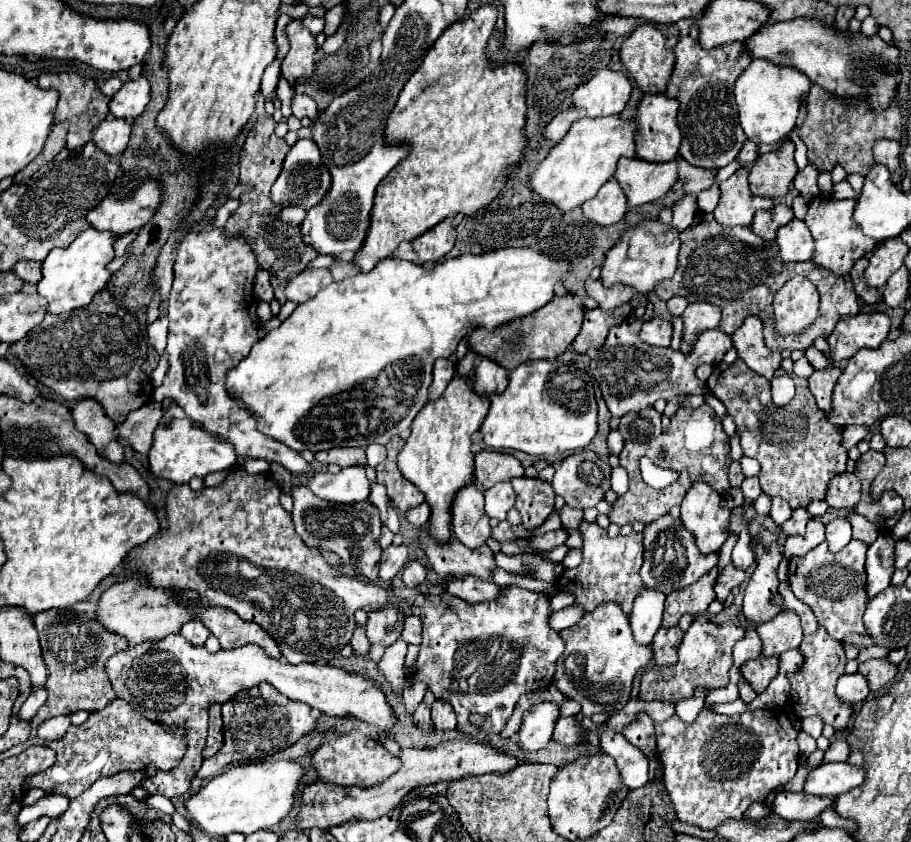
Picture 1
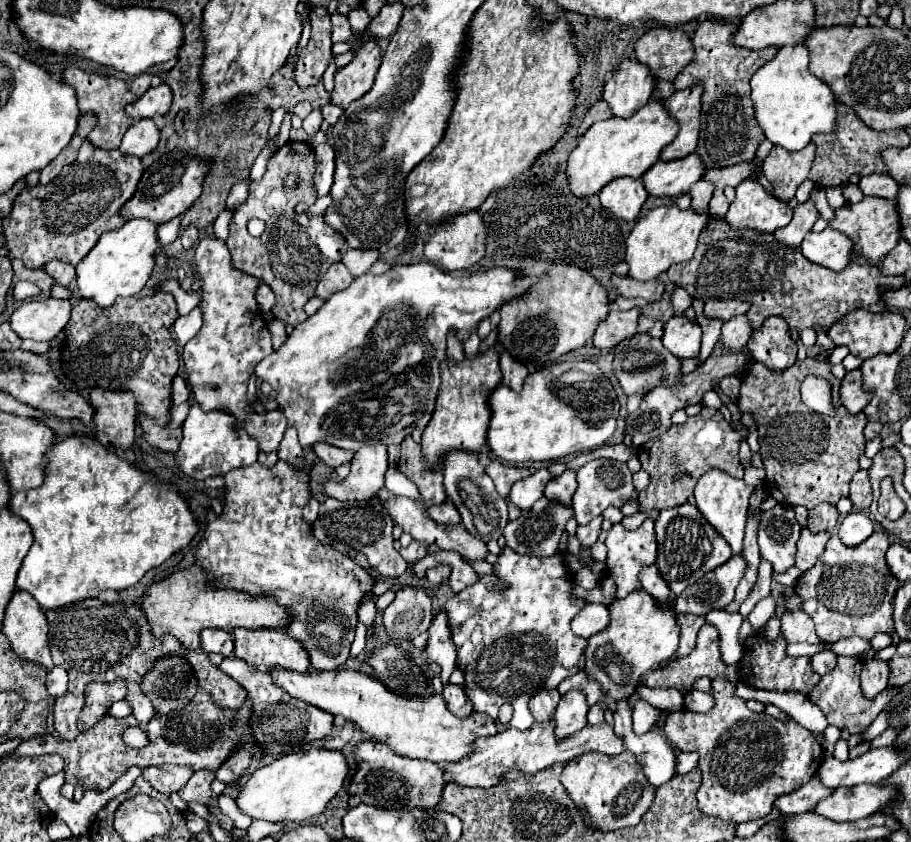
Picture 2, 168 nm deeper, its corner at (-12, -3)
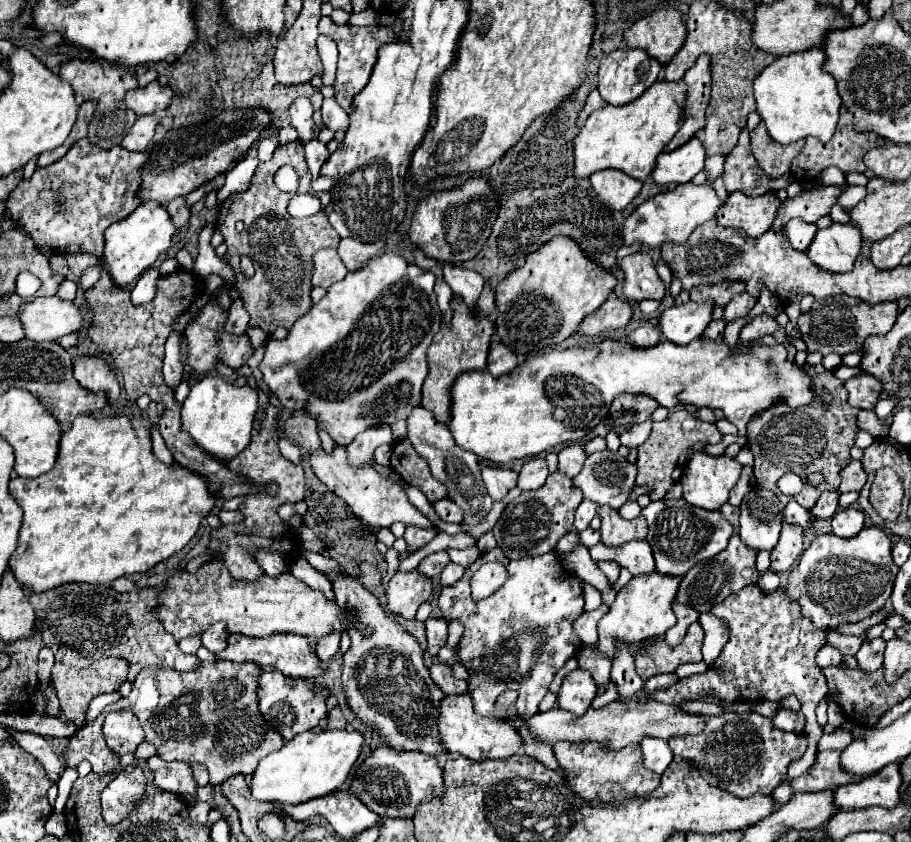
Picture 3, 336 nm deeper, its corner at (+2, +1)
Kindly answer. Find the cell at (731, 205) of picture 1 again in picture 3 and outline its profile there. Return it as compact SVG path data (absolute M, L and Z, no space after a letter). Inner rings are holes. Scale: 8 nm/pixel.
M734 192L716 212L716 220L720 226L742 228L748 236L760 236L762 232L770 230L778 206L780 200L772 192L762 194L758 198L750 198L750 196L742 196L742 192Z

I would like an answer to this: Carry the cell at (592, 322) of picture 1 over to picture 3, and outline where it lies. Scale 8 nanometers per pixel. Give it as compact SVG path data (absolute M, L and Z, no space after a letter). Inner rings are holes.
M610 296L594 314L586 316L580 324L580 334L600 336L604 330L624 328L632 318L632 308L626 300Z

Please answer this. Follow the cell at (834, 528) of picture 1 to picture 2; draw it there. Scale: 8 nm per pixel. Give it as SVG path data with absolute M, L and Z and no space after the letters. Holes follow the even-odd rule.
M850 512L838 526L838 536L848 546L858 546L872 532L874 532L874 524L864 512Z

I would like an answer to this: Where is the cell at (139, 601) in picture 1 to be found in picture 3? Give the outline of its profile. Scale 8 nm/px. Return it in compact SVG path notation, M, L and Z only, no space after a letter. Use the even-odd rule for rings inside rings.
M220 560L204 562L196 574L190 574L186 568L172 574L162 588L162 596L158 596L154 616L162 620L166 632L170 632L178 642L186 636L204 632L216 622L224 622L230 634L238 632L244 636L292 632L298 636L318 638L332 630L342 632L348 628L348 614L336 602L326 600L322 592L308 588L290 572L280 576L260 576L256 582L244 582L234 580Z

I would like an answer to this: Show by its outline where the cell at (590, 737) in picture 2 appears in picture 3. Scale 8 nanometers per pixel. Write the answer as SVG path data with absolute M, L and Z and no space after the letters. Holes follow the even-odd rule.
M626 700L626 702L610 702L600 710L588 708L584 716L570 716L564 710L548 710L548 712L536 712L528 722L526 728L532 736L532 740L538 740L542 744L556 744L560 740L568 740L574 744L580 742L598 742L606 750L622 750L628 744L638 744L644 736L656 736L668 740L670 736L682 736L682 734L698 734L704 728L704 720L700 720L694 714L682 712L674 704L662 704L656 700Z

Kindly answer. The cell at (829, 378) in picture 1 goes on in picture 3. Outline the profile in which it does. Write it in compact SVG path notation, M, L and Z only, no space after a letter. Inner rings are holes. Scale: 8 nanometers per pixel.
M858 374L844 382L844 388L848 392L848 404L864 410L872 410L876 406L878 394L882 390L880 380L876 380L870 374Z

